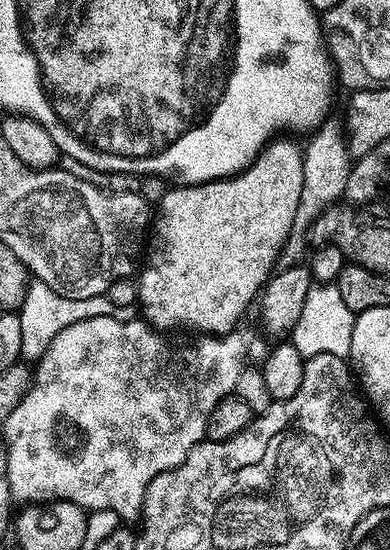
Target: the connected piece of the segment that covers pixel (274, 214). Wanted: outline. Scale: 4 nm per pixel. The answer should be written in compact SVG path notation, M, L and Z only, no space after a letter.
M273 139L261 149L258 156L254 158L251 165L241 169L239 173L231 177L222 177L218 181L206 181L202 185L184 185L169 188L167 193L158 204L160 214L154 217L154 232L150 237L150 244L146 249L146 260L138 273L138 284L140 287L140 299L138 302L139 312L143 320L147 321L154 329L169 331L174 325L186 325L192 327L204 335L219 335L231 333L237 328L240 316L247 311L248 307L261 294L262 288L267 284L273 269L277 266L277 257L290 235L291 224L294 223L294 213L297 210L298 199L301 198L303 179L304 154L301 146L296 146L292 141L280 141Z

